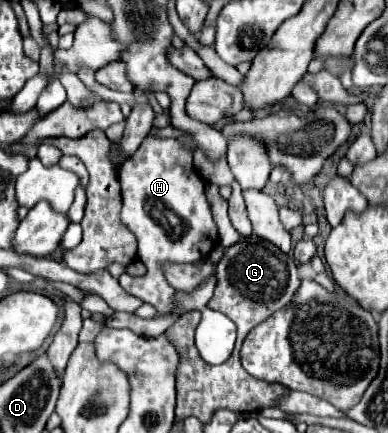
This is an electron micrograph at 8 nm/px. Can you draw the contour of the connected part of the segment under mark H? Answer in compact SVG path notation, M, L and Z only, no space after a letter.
M147 137L135 155L121 165L119 183L123 189L123 209L119 219L135 235L139 245L137 257L147 267L147 273L142 277L123 273L119 283L129 295L139 297L141 301L153 305L161 315L167 315L177 309L177 301L175 289L165 279L163 265L197 263L207 257L217 243L217 228L218 242L225 248L242 237L230 222L228 203L220 195L218 186L209 183L205 190L205 181L197 171L193 171L191 153L177 139Z

